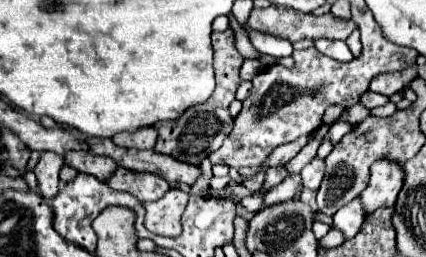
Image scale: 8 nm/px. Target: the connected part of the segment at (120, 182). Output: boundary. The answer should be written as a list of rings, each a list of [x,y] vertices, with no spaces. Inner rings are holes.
[[[118,168],[118,172],[108,180],[108,186],[112,190],[130,192],[140,202],[158,200],[170,190],[168,182],[162,180],[160,176],[154,176],[154,174],[148,174],[148,172],[130,172],[128,174],[126,168]]]

